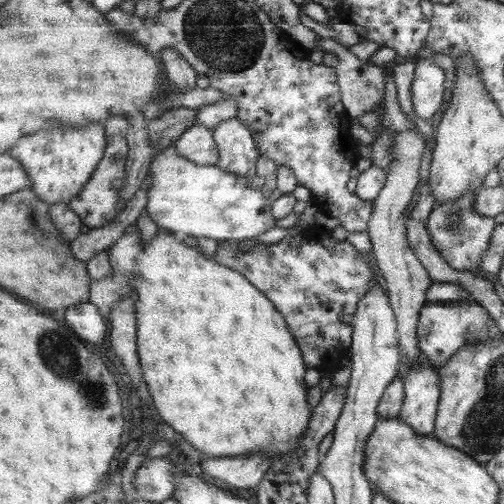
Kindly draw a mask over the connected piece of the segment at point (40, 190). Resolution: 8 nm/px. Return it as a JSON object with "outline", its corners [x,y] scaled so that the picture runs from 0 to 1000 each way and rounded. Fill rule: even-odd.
{"outline":[[[181,246],[173,254],[117,250],[117,254],[105,254],[101,262],[85,262],[85,266],[77,262],[77,266],[46,274],[46,282],[38,282],[38,290],[30,290],[30,298],[16,304],[52,333],[54,345],[60,345],[65,357],[63,375],[85,395],[85,401],[97,401],[101,407],[113,401],[139,403],[141,393],[157,385],[165,369],[181,357],[181,349],[208,313],[214,294],[212,274],[208,254],[196,246],[192,250]]]}

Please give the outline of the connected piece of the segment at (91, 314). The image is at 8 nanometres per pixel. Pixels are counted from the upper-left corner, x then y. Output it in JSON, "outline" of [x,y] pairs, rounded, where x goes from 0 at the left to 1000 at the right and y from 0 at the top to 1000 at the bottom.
{"outline":[[[181,597],[131,613],[127,639],[163,673],[202,683],[212,663],[212,639],[196,609]]]}

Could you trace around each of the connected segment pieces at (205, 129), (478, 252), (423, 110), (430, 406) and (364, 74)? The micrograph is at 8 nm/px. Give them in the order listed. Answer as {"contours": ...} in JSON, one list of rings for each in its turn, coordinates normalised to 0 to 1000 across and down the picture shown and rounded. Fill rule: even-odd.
{"contours":[[[[387,246],[355,274],[347,288],[361,313],[395,327],[433,327],[437,304],[425,260],[415,250]]],[[[946,377],[931,379],[899,399],[867,403],[867,411],[859,415],[845,440],[859,486],[879,506],[879,514],[911,538],[948,534],[950,520],[958,516],[958,504],[966,502],[974,488],[974,472],[988,446],[980,431],[966,431],[942,419],[944,381]]],[[[833,109],[817,169],[819,212],[843,240],[859,238],[883,198],[883,139],[857,119],[859,115]]],[[[841,716],[798,736],[798,748],[806,772],[794,829],[831,861],[857,865],[877,788],[871,732]]],[[[631,75],[631,95],[641,105],[663,105],[673,111],[675,127],[669,131],[667,143],[671,149],[671,167],[679,185],[679,200],[685,208],[685,218],[694,234],[702,236],[736,218],[742,208],[748,208],[758,192],[758,161],[760,135],[748,129],[730,127],[728,121],[716,123],[704,107],[696,107],[690,95],[677,91],[673,83],[649,79],[649,75]]]]}

